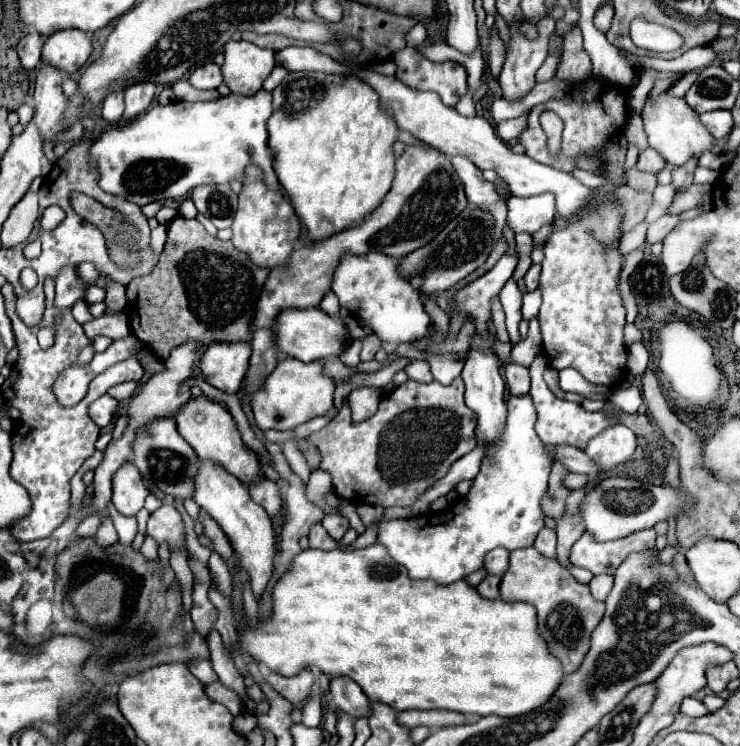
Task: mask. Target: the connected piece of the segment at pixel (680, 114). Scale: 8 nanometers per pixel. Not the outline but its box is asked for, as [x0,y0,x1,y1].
[642,93,714,169]

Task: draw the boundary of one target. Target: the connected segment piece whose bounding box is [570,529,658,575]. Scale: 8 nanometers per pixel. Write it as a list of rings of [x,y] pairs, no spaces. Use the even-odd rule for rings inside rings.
[[[646,529],[638,531],[634,535],[628,535],[624,539],[616,541],[596,541],[590,533],[584,533],[574,545],[570,553],[570,561],[578,567],[584,567],[592,571],[594,575],[608,573],[614,575],[614,571],[620,567],[620,563],[630,555],[638,551],[658,551],[656,547],[656,531]]]

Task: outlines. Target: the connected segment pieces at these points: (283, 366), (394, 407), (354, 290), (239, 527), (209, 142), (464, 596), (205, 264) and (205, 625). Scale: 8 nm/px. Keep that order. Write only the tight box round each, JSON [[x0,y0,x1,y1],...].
[[250,357,334,431],[308,377,476,507],[332,253,432,353],[194,459,276,597],[90,91,282,207],[238,543,564,717],[124,217,268,359],[190,605,216,637]]

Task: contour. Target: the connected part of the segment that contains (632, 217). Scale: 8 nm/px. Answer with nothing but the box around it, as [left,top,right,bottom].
[616,185,652,235]

